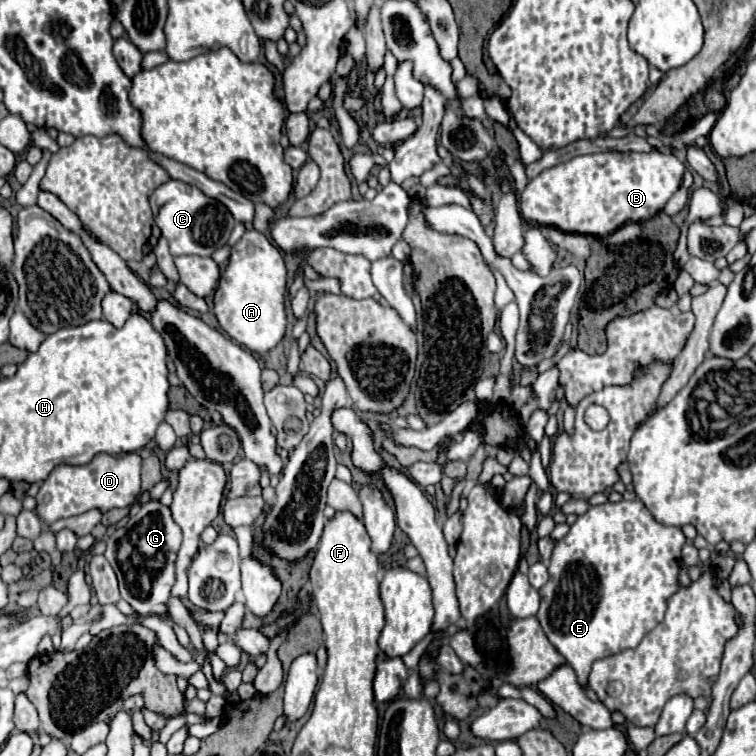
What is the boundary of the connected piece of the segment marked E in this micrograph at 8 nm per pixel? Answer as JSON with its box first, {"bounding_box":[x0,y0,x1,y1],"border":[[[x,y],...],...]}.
{"bounding_box":[536,499,686,688],"border":[[[622,499],[618,503],[608,501],[604,505],[590,507],[570,527],[570,533],[556,543],[548,567],[550,581],[540,589],[542,603],[536,617],[550,643],[576,671],[582,688],[588,686],[590,665],[596,659],[636,647],[644,639],[644,635],[664,619],[664,601],[680,587],[678,563],[684,543],[686,537],[682,529],[656,523],[644,503],[638,499]]]}

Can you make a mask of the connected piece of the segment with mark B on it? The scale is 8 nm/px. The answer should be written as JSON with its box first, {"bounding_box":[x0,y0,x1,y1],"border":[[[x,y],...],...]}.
{"bounding_box":[518,153,686,237],"border":[[[588,153],[558,163],[534,179],[518,195],[520,213],[526,221],[556,227],[566,233],[606,237],[624,223],[648,221],[658,215],[680,187],[686,166],[672,153]]]}

